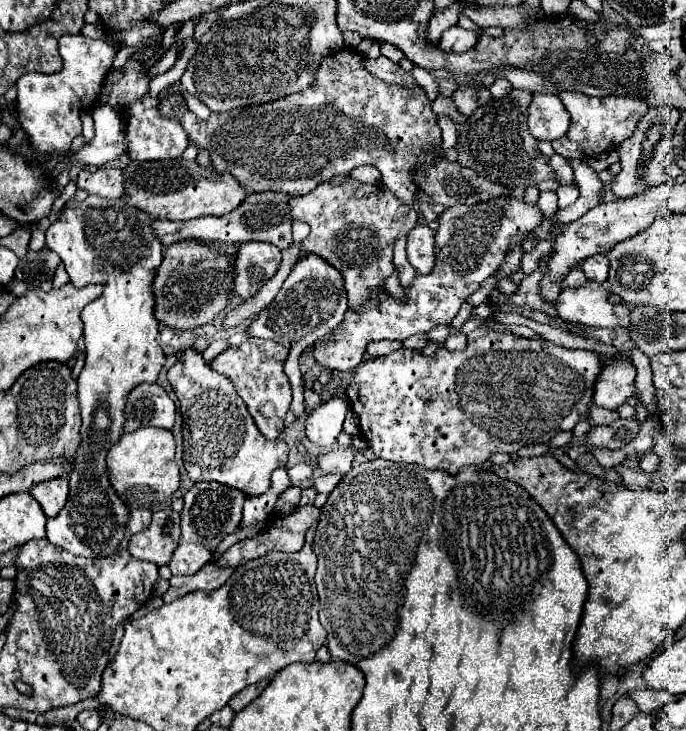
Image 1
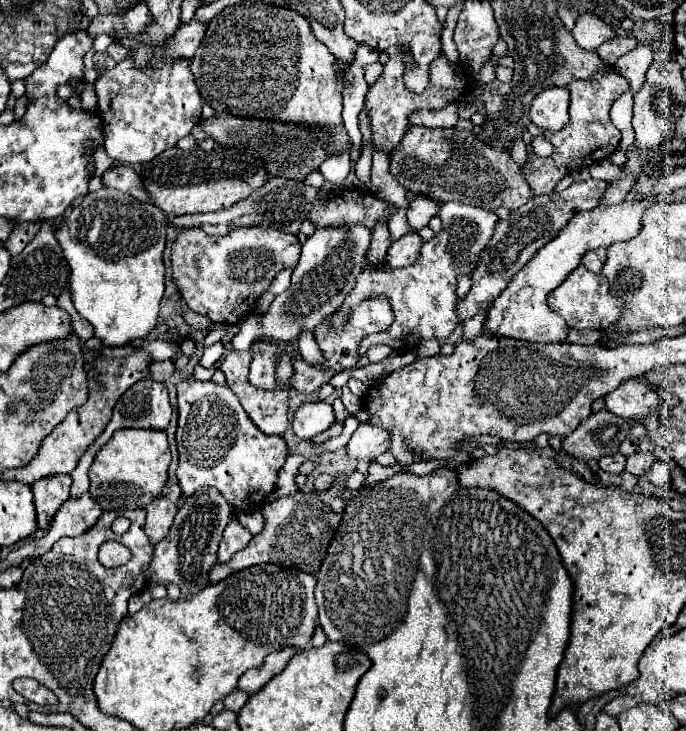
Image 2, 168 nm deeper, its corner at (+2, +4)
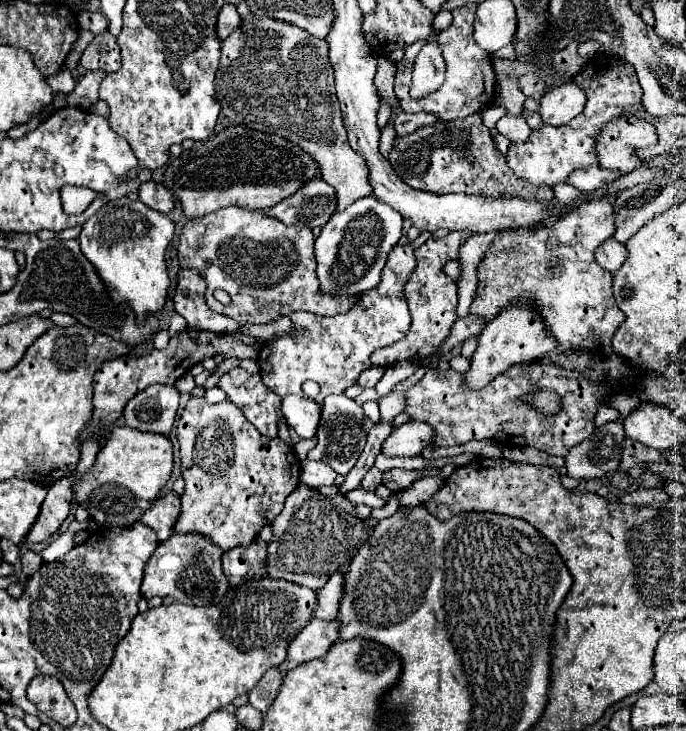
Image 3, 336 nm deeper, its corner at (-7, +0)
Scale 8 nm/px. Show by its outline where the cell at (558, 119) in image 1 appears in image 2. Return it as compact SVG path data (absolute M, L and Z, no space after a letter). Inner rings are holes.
M550 87L538 93L530 107L530 119L536 127L544 131L560 131L570 121L568 115L568 89L566 87Z

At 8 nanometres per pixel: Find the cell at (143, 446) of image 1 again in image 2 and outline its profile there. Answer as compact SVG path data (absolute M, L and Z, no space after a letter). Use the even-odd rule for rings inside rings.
M118 429L98 451L90 467L90 493L104 511L142 509L154 501L168 481L170 449L166 431L154 429Z

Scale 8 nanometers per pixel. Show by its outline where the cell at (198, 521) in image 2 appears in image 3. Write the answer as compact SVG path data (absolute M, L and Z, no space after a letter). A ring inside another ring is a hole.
M171 535L171 539L159 543L157 551L145 565L145 577L141 583L141 595L147 599L151 599L155 595L173 597L179 603L197 605L197 607L217 605L223 599L223 595L227 593L227 589L229 589L229 581L221 569L221 551L215 545L211 545L211 541L207 537L201 537L201 535Z

